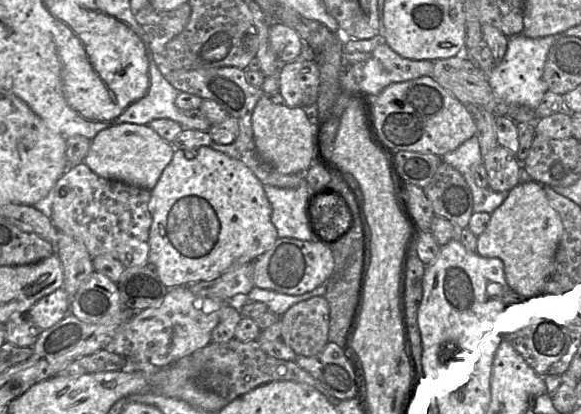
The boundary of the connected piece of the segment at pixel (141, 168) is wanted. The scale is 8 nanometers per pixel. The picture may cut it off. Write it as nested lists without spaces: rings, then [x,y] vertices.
[[[120,123],[100,131],[92,139],[84,161],[95,173],[123,183],[152,190],[171,162],[175,148],[149,125]]]

